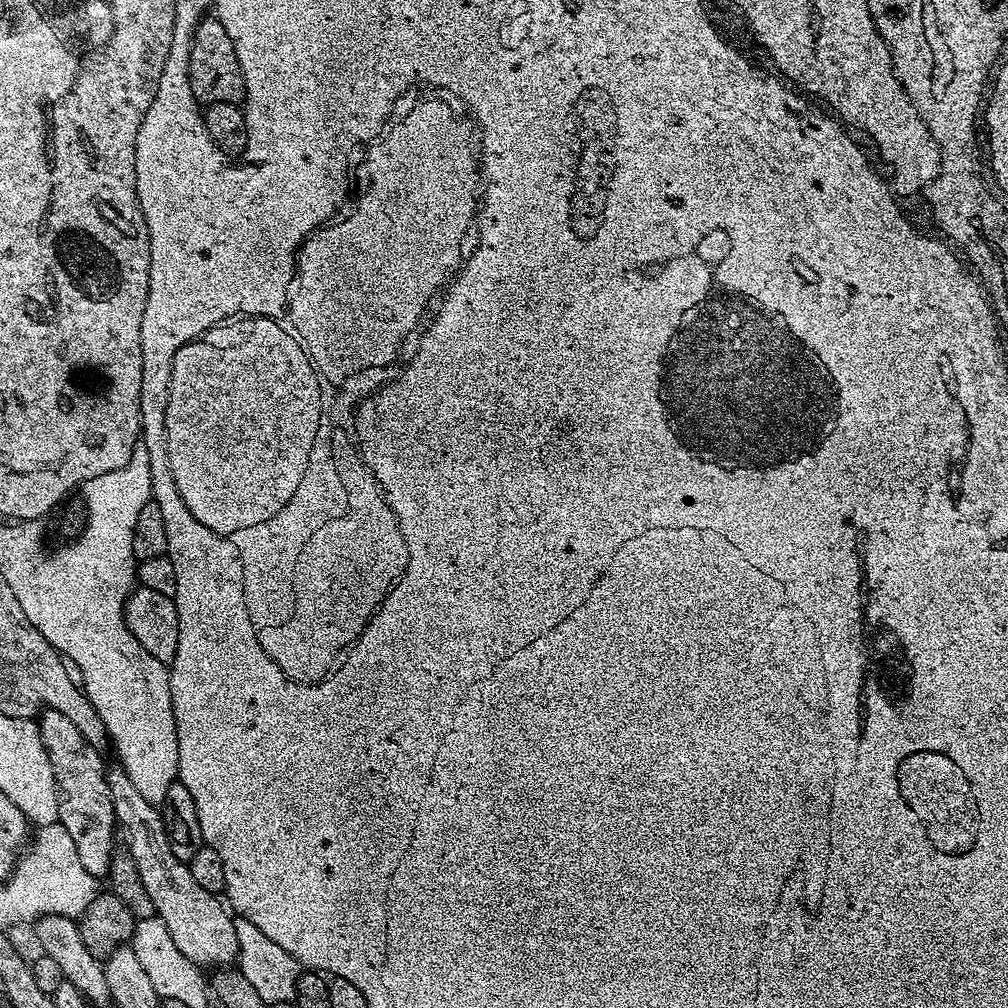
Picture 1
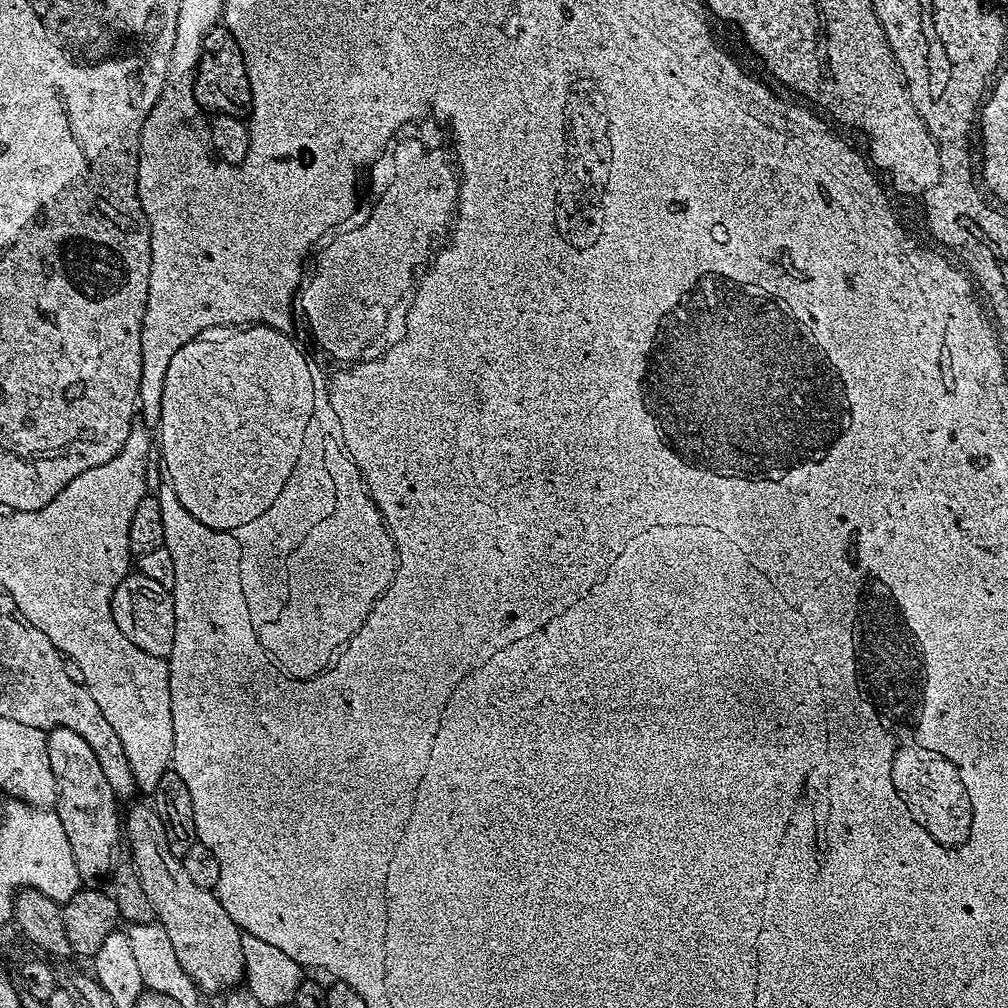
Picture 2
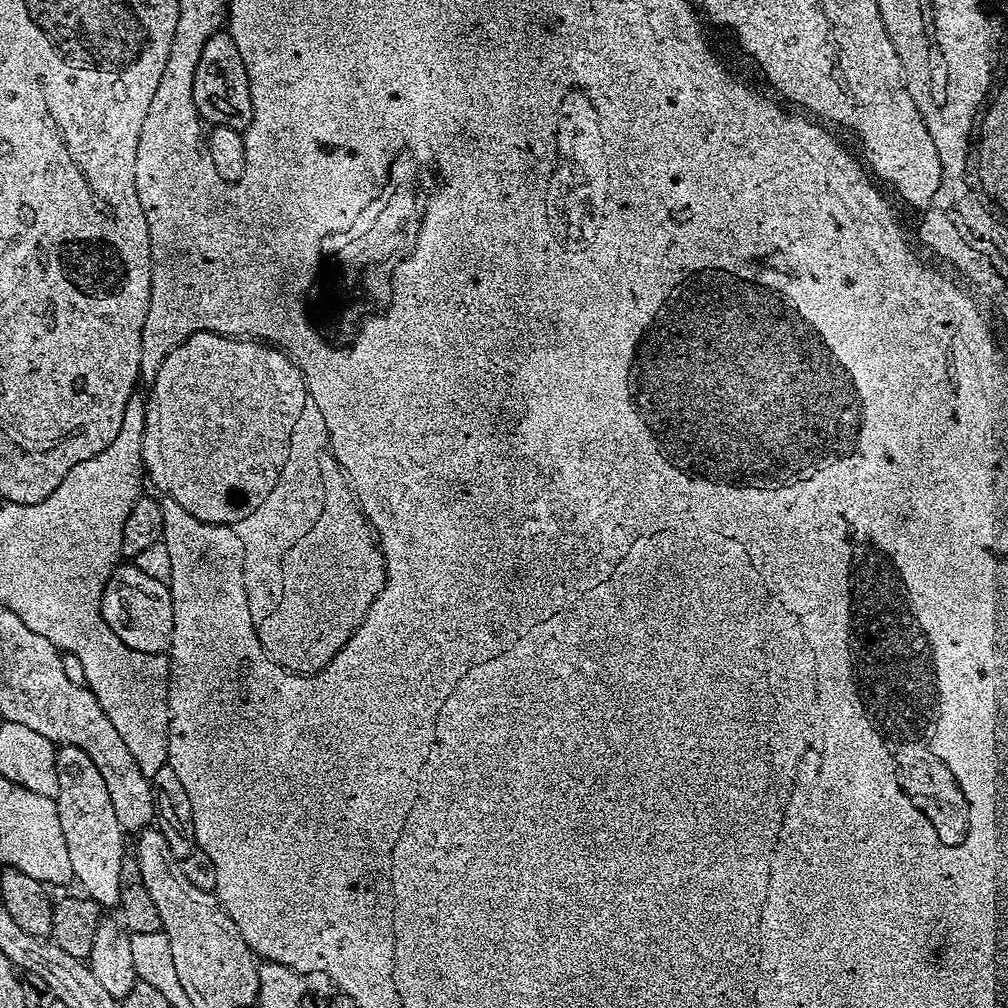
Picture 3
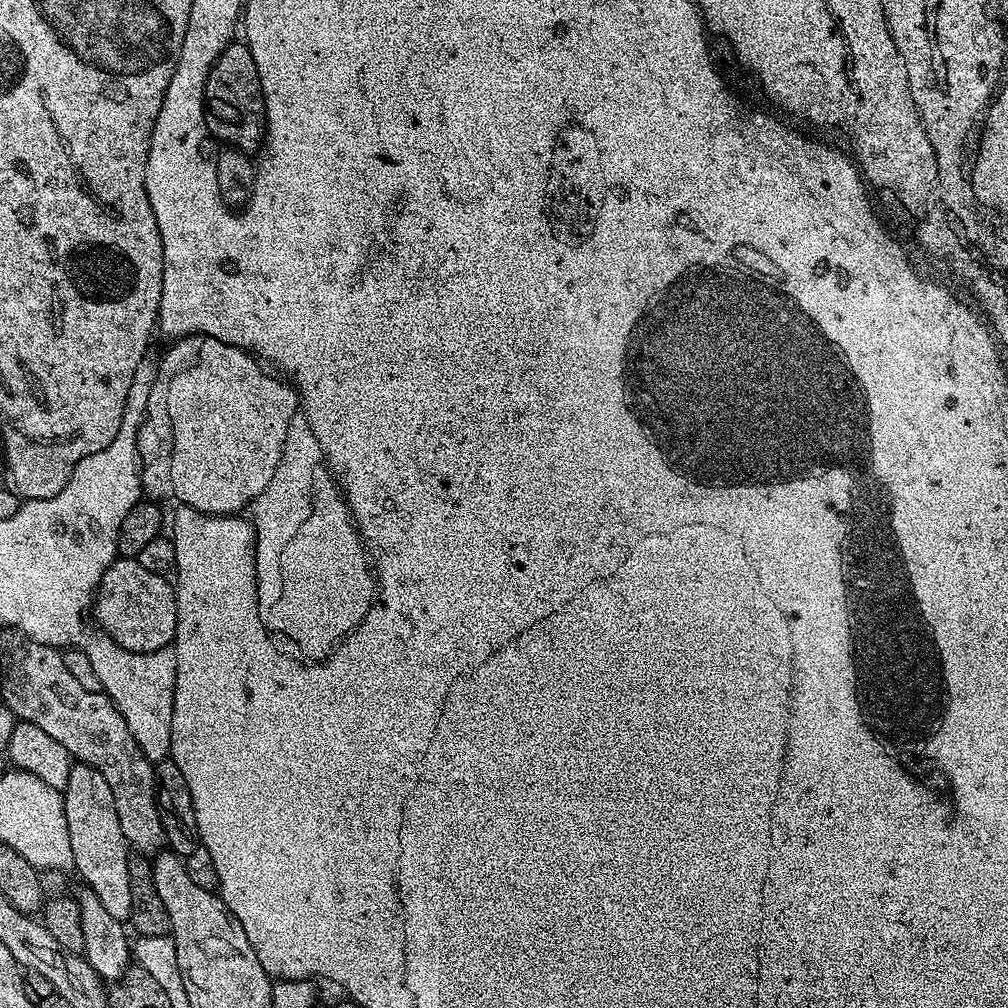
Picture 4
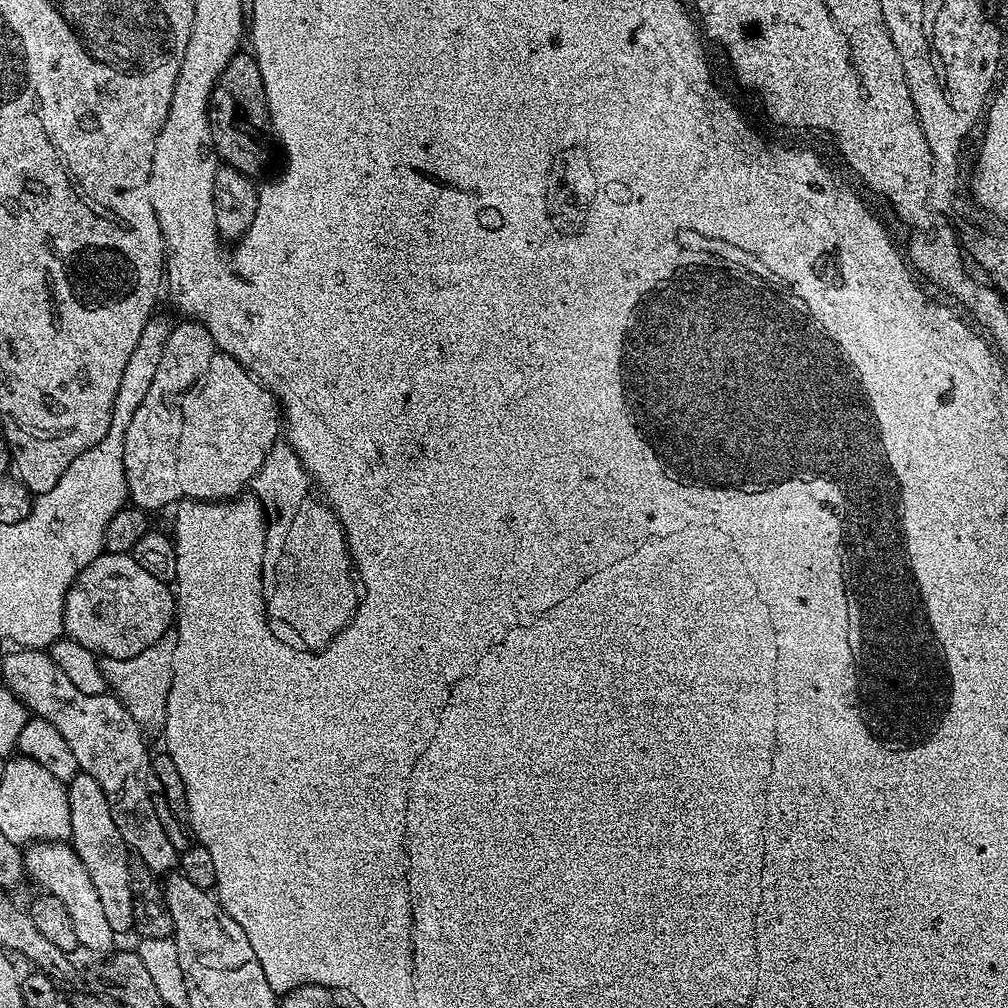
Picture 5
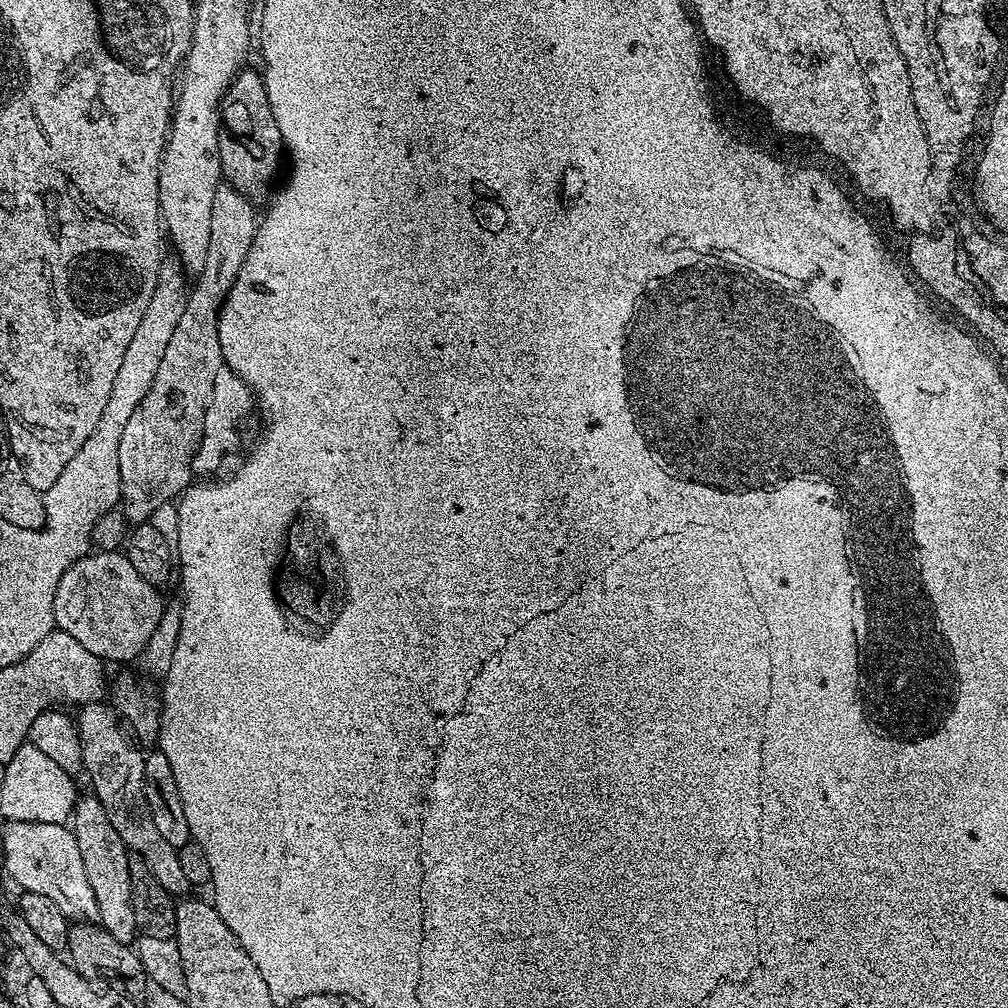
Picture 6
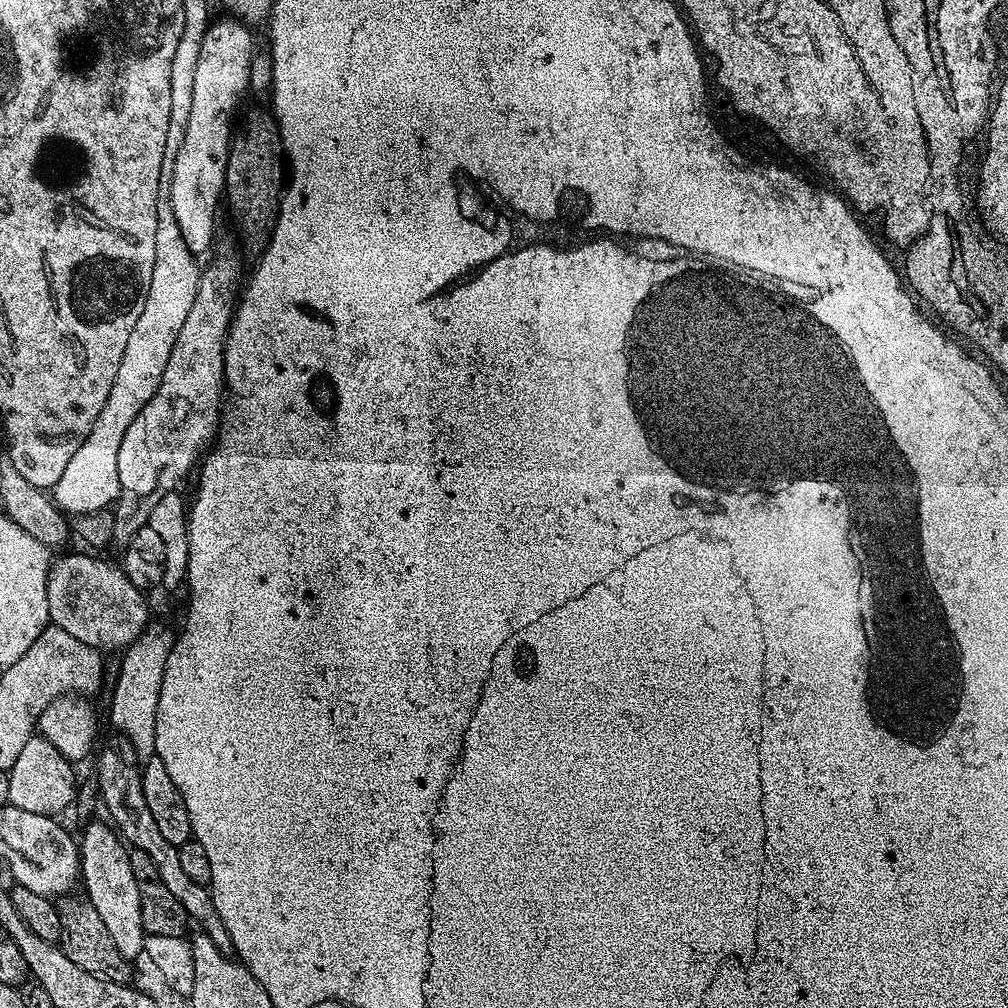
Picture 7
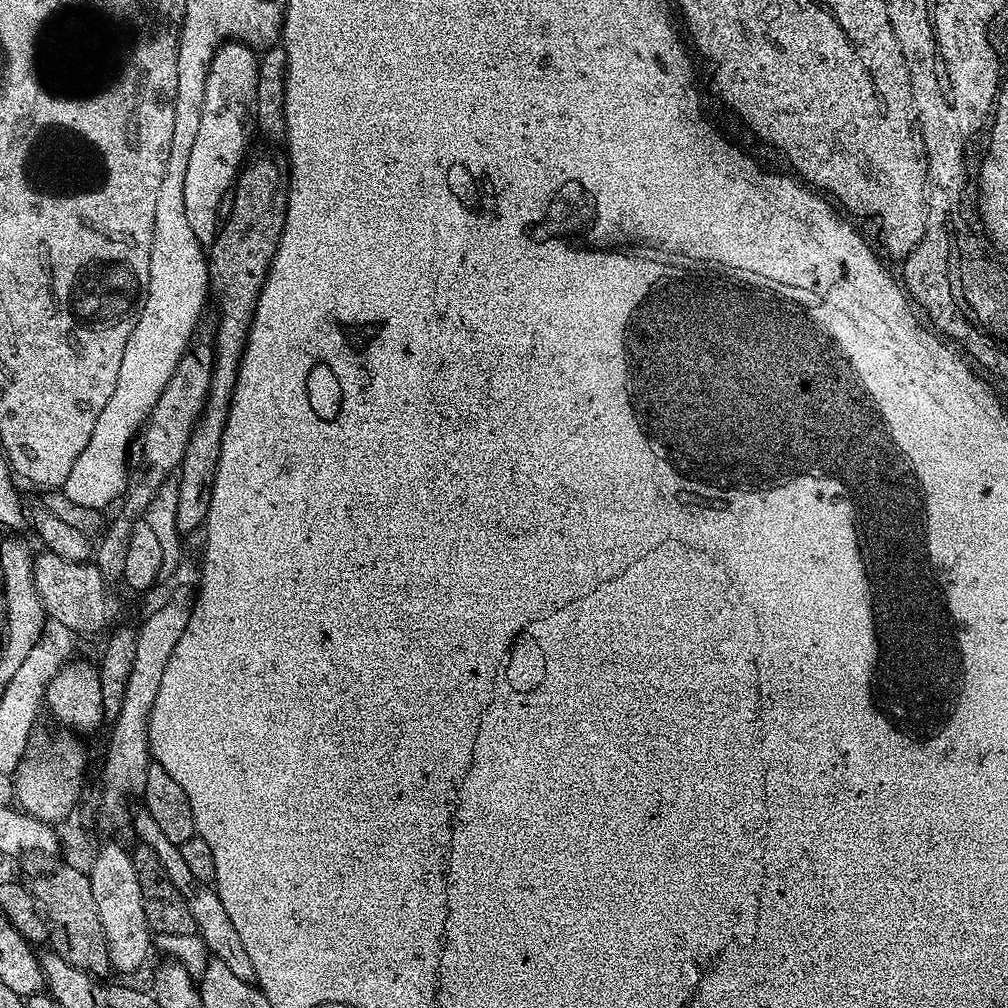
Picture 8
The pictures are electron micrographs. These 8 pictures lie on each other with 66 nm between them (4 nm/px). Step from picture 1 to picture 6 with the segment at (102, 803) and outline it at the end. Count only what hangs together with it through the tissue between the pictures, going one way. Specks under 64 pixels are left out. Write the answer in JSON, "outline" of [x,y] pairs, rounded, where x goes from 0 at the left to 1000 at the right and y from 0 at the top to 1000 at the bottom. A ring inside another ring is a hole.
{"outline":[[[93,788],[80,789],[75,795],[74,805],[70,809],[69,820],[77,835],[77,844],[81,846],[81,856],[85,859],[85,871],[89,871],[89,883],[97,894],[98,918],[103,920],[117,935],[130,938],[136,932],[133,915],[133,899],[129,883],[128,841],[117,831],[117,823],[109,815],[101,796]]]}

